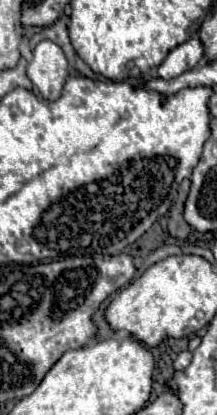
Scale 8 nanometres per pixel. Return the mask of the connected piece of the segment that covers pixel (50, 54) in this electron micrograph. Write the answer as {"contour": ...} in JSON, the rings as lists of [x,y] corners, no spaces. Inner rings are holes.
{"contour":[[[42,40],[32,52],[26,74],[46,100],[58,98],[68,78],[68,62],[62,48],[50,40]]]}

